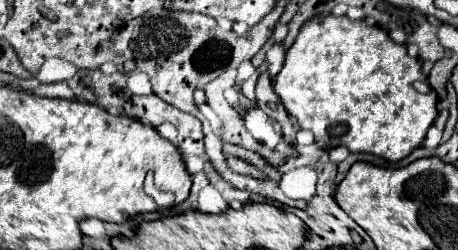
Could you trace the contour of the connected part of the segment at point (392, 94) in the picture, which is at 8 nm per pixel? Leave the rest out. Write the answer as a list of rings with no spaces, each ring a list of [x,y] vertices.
[[[312,17],[304,25],[276,77],[276,93],[300,129],[312,131],[324,149],[342,145],[352,153],[372,153],[388,161],[400,161],[420,147],[438,115],[438,95],[428,85],[420,59],[410,57],[406,47],[394,43],[384,29],[370,27],[364,21],[350,21],[348,17]]]

